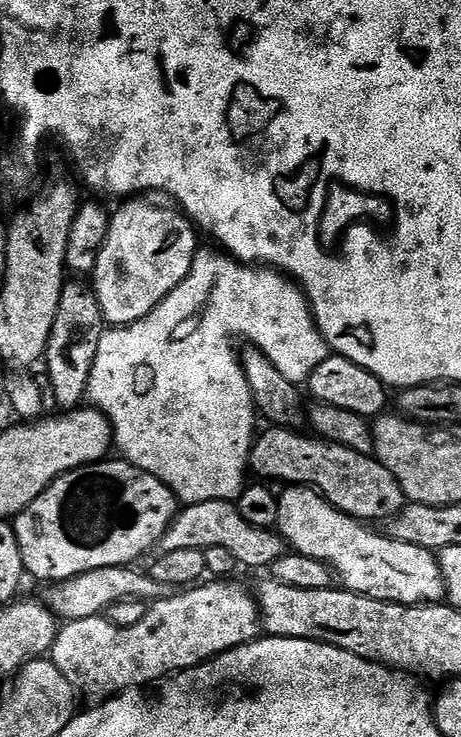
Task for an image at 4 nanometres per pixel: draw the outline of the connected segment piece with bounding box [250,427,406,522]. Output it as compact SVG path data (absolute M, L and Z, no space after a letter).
M269 427L267 431L261 431L255 437L250 457L251 471L256 471L261 481L281 480L281 485L284 486L307 486L319 492L340 512L361 522L399 517L400 511L406 506L403 486L394 478L394 474L390 474L390 470L386 470L386 466L380 464L375 455L358 454L346 446L331 444L323 438L299 436L301 433L291 428Z

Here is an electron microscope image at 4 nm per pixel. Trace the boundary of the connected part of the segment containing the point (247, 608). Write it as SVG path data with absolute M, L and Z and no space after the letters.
M204 582L170 594L164 600L157 600L145 611L138 626L119 628L103 615L69 620L57 631L50 659L58 666L58 670L62 670L66 682L70 682L77 693L100 696L96 698L111 698L125 692L127 688L152 686L175 673L186 672L232 648L251 644L261 635L262 624L258 619L255 595L249 589L247 592L240 584L228 583L232 582Z

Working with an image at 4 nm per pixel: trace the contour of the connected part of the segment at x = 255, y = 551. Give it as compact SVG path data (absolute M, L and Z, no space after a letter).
M211 500L181 507L177 511L176 519L162 534L158 548L163 554L171 554L174 550L198 550L214 546L230 550L241 569L271 569L273 562L282 558L286 551L284 539L280 537L279 531L250 526L236 509L235 503L230 500Z

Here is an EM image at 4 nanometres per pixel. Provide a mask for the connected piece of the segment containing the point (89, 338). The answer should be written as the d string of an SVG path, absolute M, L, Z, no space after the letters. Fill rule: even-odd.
M78 280L65 283L59 303L51 340L45 352L44 366L48 368L48 380L55 402L61 411L72 411L79 407L87 397L90 370L93 368L98 342L106 330L96 293Z

